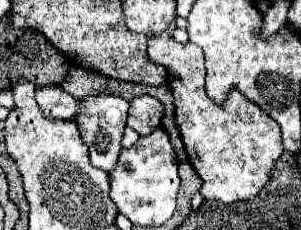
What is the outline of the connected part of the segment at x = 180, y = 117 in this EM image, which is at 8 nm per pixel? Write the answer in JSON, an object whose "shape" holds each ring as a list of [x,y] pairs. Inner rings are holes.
{"shape":[[[167,34],[151,36],[147,44],[149,60],[167,70],[167,86],[173,92],[175,104],[175,126],[183,138],[189,164],[203,180],[201,196],[205,200],[221,200],[227,204],[255,198],[267,184],[271,166],[283,154],[277,122],[239,90],[231,90],[223,104],[215,104],[205,92],[203,52],[197,44],[179,44]]]}

